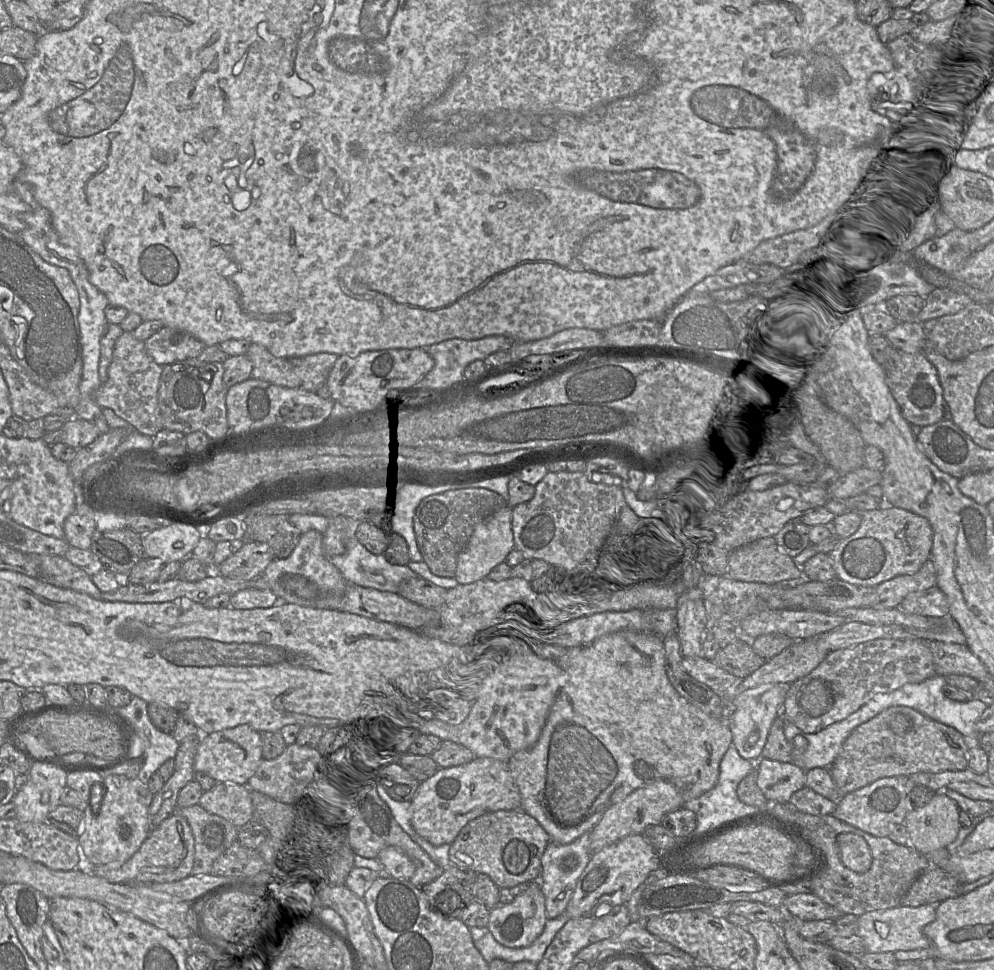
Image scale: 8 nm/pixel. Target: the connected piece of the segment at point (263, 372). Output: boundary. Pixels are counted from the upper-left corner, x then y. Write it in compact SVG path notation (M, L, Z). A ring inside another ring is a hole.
M250 343L246 355L252 362L252 378L283 387L301 388L310 392L315 392L319 386L326 382L331 369L338 359L338 355L327 352L301 357L276 357L263 345L257 343Z

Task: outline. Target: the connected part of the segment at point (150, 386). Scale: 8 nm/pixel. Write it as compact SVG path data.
M124 331L116 340L107 379L95 393L95 401L101 408L110 408L142 434L154 437L163 429L158 401L162 366L146 352L145 341L136 339Z

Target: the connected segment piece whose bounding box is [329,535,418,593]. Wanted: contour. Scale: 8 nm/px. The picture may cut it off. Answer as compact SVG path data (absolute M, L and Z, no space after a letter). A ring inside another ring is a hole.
M355 535L347 539L344 554L329 559L348 583L380 591L397 593L402 581L418 575L408 565L393 564L385 555L370 552Z

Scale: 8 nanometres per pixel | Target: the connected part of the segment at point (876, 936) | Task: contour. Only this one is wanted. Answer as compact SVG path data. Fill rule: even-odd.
M935 905L918 907L897 906L866 912L858 917L856 934L862 938L866 952L896 952L898 950L924 949L930 946L923 928L936 918Z

